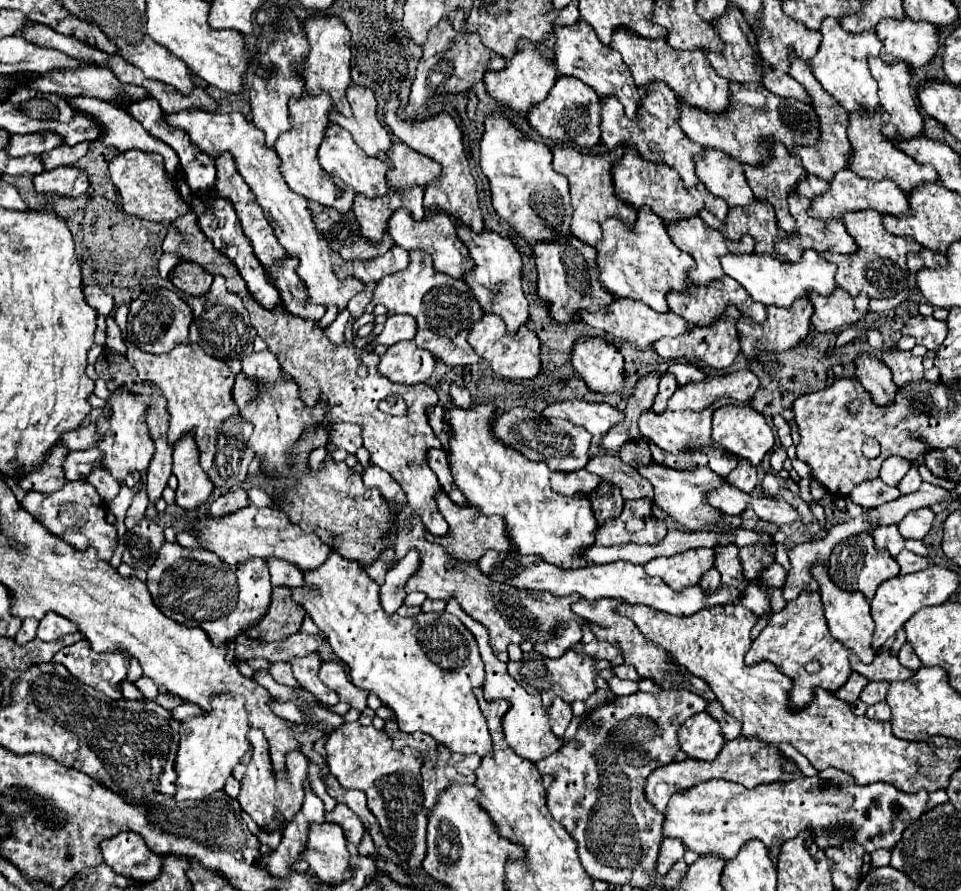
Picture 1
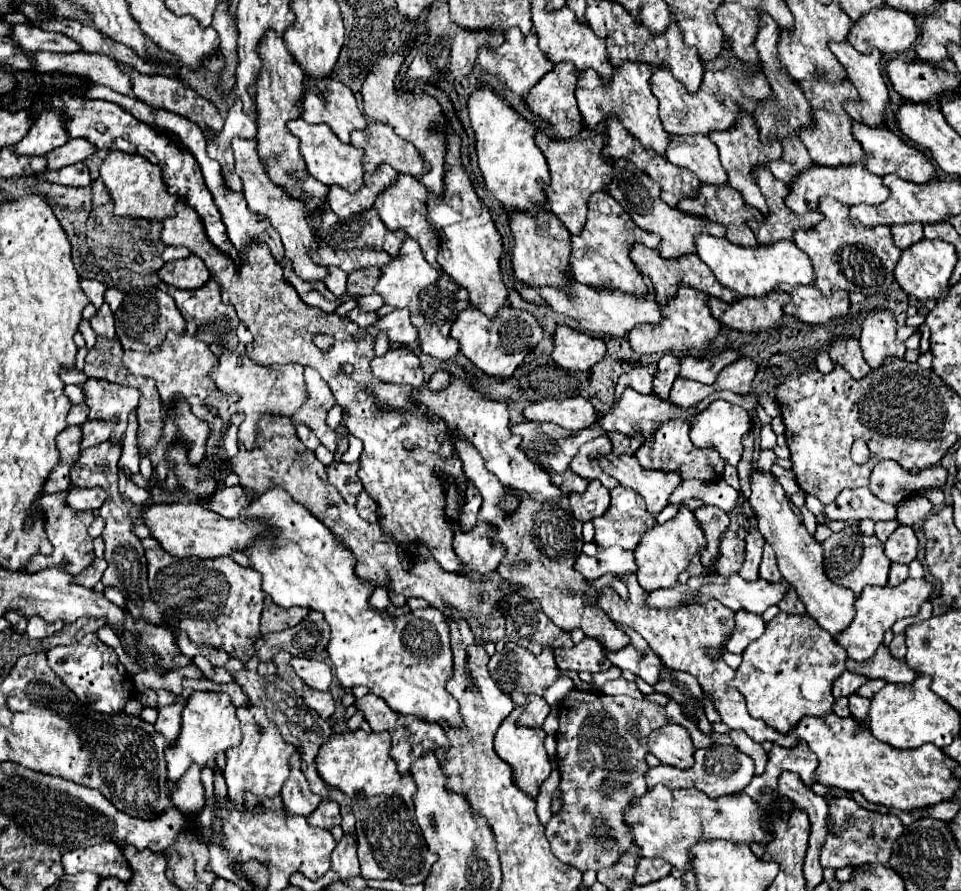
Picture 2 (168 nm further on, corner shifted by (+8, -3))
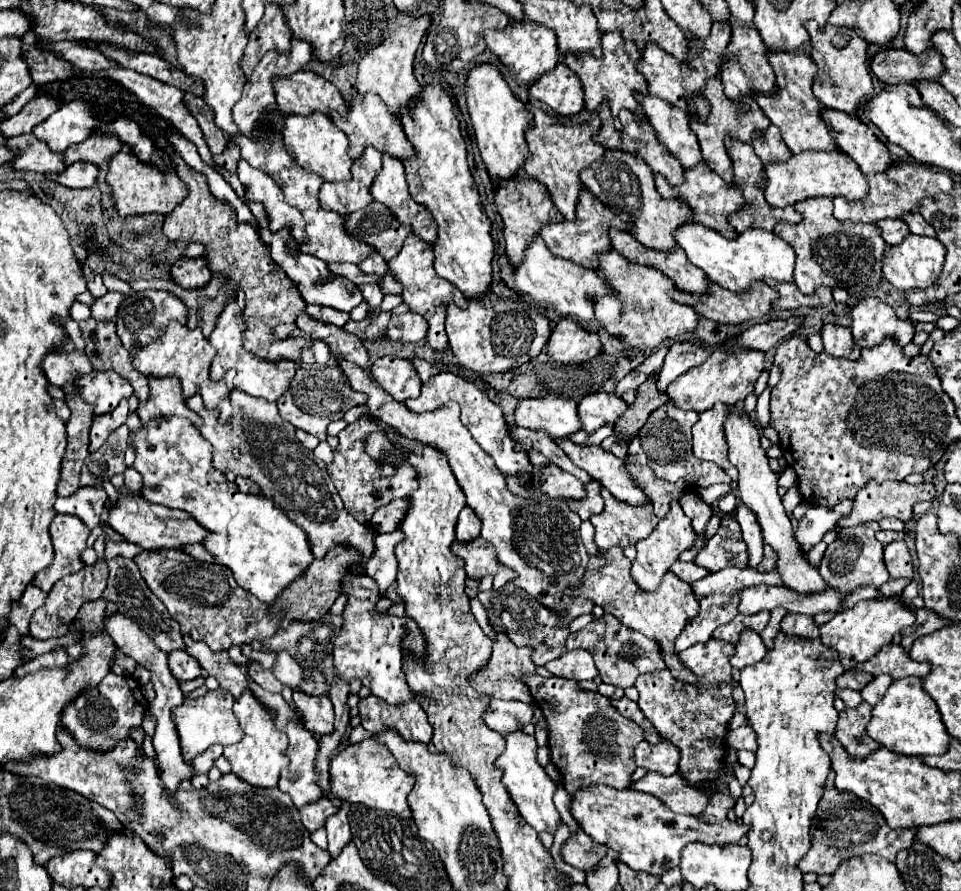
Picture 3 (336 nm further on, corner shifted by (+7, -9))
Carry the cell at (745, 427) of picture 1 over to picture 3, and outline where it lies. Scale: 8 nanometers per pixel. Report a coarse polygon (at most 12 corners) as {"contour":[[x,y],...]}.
{"contour":[[728,407],[700,413],[692,427],[694,455],[732,469],[724,419]]}

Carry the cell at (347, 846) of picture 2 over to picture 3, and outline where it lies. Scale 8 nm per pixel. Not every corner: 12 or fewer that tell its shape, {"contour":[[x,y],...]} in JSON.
{"contour":[[350,804],[326,821],[328,851],[332,857],[352,841],[348,819]]}

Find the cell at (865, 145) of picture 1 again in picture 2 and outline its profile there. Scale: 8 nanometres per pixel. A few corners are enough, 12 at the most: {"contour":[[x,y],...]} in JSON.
{"contour":[[797,81],[813,125],[799,131],[811,161],[865,163],[843,101],[851,81]]}

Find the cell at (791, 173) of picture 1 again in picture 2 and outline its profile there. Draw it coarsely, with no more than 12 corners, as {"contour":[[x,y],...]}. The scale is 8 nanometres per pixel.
{"contour":[[751,117],[709,137],[743,201],[767,213],[751,165],[781,157],[779,141],[761,143]]}

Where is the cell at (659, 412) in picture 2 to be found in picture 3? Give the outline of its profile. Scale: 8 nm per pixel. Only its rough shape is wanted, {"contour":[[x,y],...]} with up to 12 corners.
{"contour":[[594,393],[580,401],[584,429],[616,423],[628,409],[618,395]]}

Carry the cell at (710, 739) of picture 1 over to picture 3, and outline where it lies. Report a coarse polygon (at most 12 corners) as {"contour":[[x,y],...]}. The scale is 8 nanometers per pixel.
{"contour":[[642,741],[634,749],[640,767],[678,773],[680,751],[668,741]]}

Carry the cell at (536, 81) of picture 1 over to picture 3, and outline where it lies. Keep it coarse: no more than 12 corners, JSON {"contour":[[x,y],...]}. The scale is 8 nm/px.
{"contour":[[532,21],[486,31],[486,47],[532,87],[560,61],[554,31]]}

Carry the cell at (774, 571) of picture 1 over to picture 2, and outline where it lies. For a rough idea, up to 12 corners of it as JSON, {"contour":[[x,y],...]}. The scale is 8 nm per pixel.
{"contour":[[767,545],[761,559],[761,579],[781,581],[775,553]]}

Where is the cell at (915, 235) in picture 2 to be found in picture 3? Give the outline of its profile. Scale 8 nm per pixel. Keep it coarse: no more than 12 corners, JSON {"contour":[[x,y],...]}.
{"contour":[[902,219],[880,221],[888,245],[898,245],[910,229]]}

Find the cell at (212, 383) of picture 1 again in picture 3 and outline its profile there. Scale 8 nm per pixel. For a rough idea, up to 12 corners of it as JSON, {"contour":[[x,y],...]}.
{"contour":[[170,323],[132,355],[150,379],[178,377],[194,393],[214,349],[200,329]]}

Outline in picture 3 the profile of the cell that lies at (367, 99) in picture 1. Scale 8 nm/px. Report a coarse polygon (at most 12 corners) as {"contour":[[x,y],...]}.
{"contour":[[312,71],[274,79],[286,115],[348,115],[342,93]]}

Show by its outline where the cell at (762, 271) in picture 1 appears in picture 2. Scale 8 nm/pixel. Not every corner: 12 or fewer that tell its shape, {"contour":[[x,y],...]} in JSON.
{"contour":[[707,233],[695,249],[741,297],[813,285],[793,241],[741,247]]}

